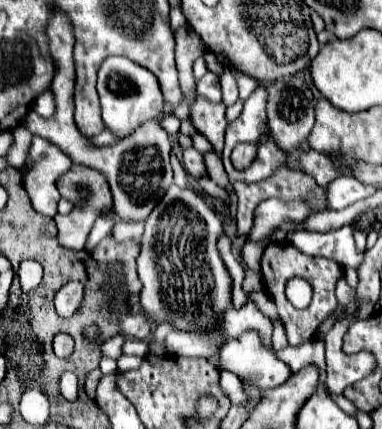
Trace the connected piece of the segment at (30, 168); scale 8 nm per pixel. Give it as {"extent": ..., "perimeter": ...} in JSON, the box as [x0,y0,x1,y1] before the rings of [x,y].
{"extent":[23,136,71,218],"perimeter":[[[33,136],[23,186],[33,208],[39,214],[49,218],[57,214],[57,202],[61,198],[57,190],[57,180],[69,170],[71,160],[57,146],[41,137]]]}

